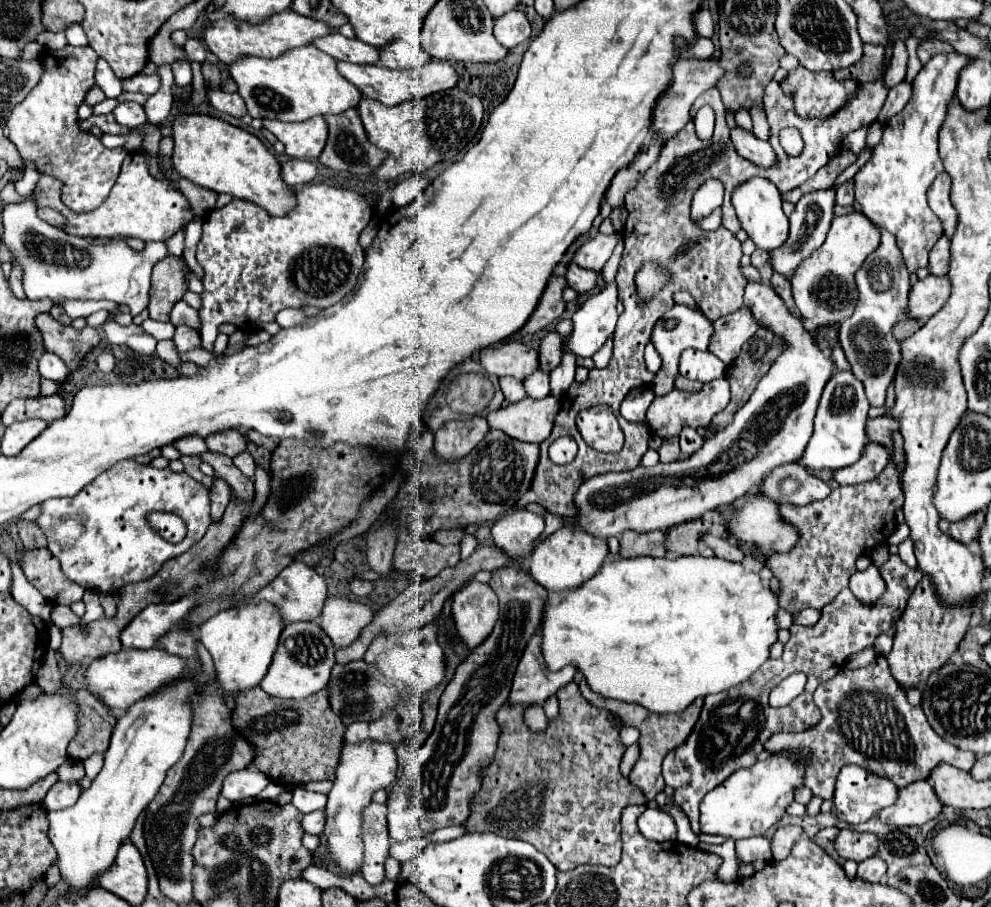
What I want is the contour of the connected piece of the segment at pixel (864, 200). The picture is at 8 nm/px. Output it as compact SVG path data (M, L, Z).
M938 54L934 58L930 58L928 64L924 64L924 68L918 72L918 76L914 78L914 94L912 100L906 104L906 108L902 112L898 112L898 116L894 116L886 126L884 126L884 136L880 140L880 144L872 150L872 158L856 172L854 176L854 190L856 190L856 200L860 202L864 214L884 226L894 238L896 238L896 246L902 252L904 264L908 268L908 272L916 272L918 268L926 268L928 266L928 254L932 250L932 246L936 244L936 240L944 234L942 232L942 222L938 220L938 216L930 210L928 200L926 200L926 192L932 186L934 178L944 172L944 164L942 158L938 154L938 130L946 118L946 104L948 100L954 98L954 90L956 90L956 78L958 72L970 62L970 58L962 56L962 54Z

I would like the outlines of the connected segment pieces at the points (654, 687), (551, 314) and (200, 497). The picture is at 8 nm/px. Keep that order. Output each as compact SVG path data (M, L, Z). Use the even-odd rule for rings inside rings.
M652 556L620 558L620 560L606 562L602 570L594 574L586 584L580 584L578 588L570 592L548 594L546 612L544 612L544 630L542 630L544 632L542 652L544 652L544 660L548 668L556 670L566 664L574 664L580 670L580 674L588 680L588 686L606 698L614 698L622 702L636 702L656 714L682 712L698 696L708 696L708 694L716 694L716 692L738 686L740 682L750 678L770 658L770 646L778 642L778 624L776 624L776 614L780 608L778 598L780 598L780 592L774 592L768 586L764 586L758 572L748 572L740 562L728 562L718 556L712 556L712 558L682 556L676 560L652 558Z
M552 276L550 278L550 284L546 286L546 292L542 296L542 302L538 304L534 316L528 320L526 328L522 328L518 334L514 334L512 338L516 336L526 336L526 334L534 334L542 328L546 328L550 322L558 320L566 308L566 302L562 298L562 292L564 288L568 288L568 282L564 276Z
M122 460L114 468L98 476L94 484L88 484L82 492L78 492L78 496L54 498L54 500L42 502L42 512L36 518L36 524L44 532L50 544L50 552L60 560L62 572L70 580L74 580L86 590L100 590L102 594L118 594L126 584L152 578L166 560L176 558L186 550L190 550L194 544L198 544L206 534L208 526L212 524L212 520L210 520L208 490L192 476L188 476L186 472L176 474L170 468L158 470L154 466L138 464L136 460ZM150 512L170 512L180 516L188 528L186 538L178 544L166 542L150 526L148 522Z

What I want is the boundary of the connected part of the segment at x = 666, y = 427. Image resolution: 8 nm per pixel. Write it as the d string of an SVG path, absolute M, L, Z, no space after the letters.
M718 378L718 380L712 380L710 384L704 384L704 388L700 392L672 390L672 392L668 392L664 396L656 396L652 400L650 412L648 412L648 426L660 438L672 438L672 436L678 436L684 426L690 426L690 428L708 426L710 420L728 406L728 400L730 400L730 388L728 388L726 378Z

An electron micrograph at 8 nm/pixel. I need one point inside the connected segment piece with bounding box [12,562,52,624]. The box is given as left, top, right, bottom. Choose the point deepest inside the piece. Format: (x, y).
(24, 593)

